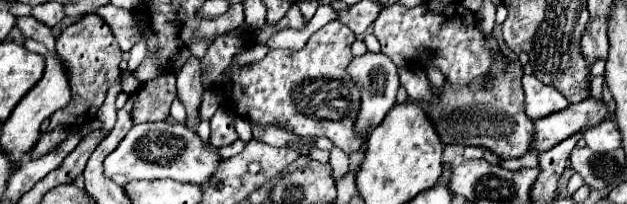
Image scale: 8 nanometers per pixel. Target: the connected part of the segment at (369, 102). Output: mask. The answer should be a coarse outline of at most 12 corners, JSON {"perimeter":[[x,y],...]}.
{"perimeter":[[382,53],[352,59],[362,91],[360,129],[376,127],[396,103],[396,65]]}

